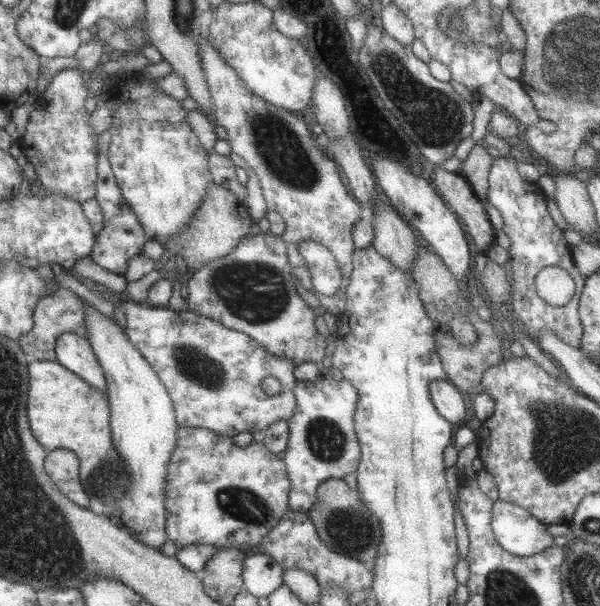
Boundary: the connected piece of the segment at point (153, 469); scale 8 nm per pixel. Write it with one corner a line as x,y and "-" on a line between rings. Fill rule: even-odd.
93,306
87,308
89,340
108,381
108,398
112,408
113,443
131,470
131,487
117,501
117,507
105,507
103,515
128,529
143,544
159,549
169,541
168,508
165,484
169,480
169,463
179,443
180,425
177,410
161,381
159,373
145,358
129,334
113,318
107,318

